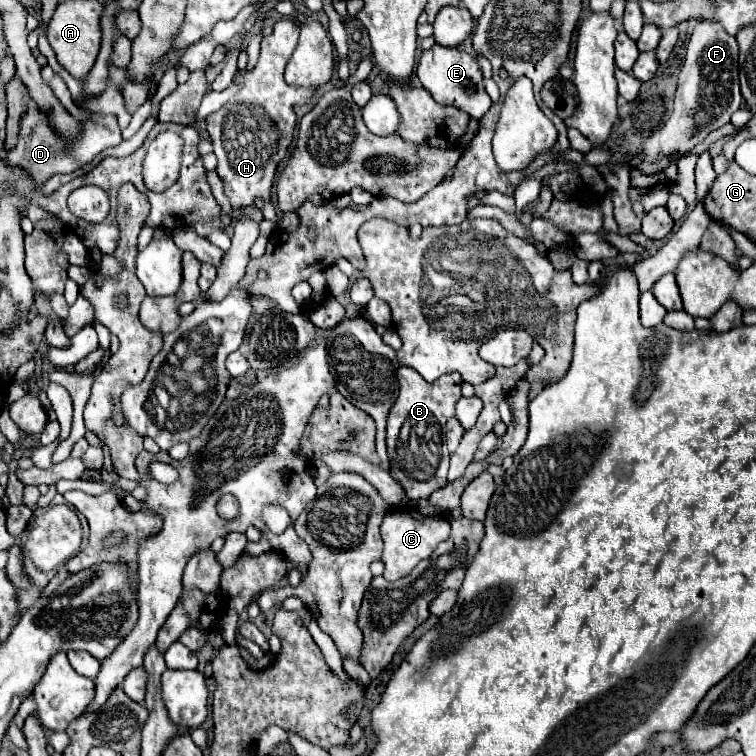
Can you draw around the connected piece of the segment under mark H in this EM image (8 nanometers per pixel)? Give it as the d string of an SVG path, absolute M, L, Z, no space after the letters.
M296 20L276 22L272 34L262 40L260 60L256 68L248 74L236 76L236 80L242 82L240 94L230 98L224 108L206 118L206 130L218 158L216 172L224 182L224 192L230 198L234 210L252 204L256 196L262 196L266 200L270 198L276 168L286 158L294 138L294 106L308 104L314 96L314 92L294 88L284 82L284 68L294 48L298 46L298 34L300 24Z

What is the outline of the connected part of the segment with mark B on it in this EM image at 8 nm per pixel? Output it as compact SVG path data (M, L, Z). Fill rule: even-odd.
M400 366L398 382L400 382L400 394L390 410L388 428L386 428L390 474L394 476L394 480L398 480L404 486L406 496L410 500L428 498L434 490L446 486L448 482L446 480L448 452L438 426L446 424L456 414L454 406L462 398L460 392L462 378L458 376L458 372L452 372L430 384L422 376L418 376L418 372L414 372L412 368Z

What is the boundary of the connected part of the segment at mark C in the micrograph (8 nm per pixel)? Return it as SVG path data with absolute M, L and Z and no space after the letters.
M392 508L388 510L382 528L380 528L382 540L384 540L384 578L386 580L400 580L412 572L412 568L428 558L434 548L450 536L450 525L443 517L424 516L415 508Z

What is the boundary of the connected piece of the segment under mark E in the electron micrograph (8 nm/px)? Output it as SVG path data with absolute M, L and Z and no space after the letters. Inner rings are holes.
M434 46L432 50L422 52L422 58L418 62L416 70L422 86L432 94L432 98L438 104L444 106L454 106L466 112L472 118L482 118L490 110L490 96L484 90L484 76L482 70L476 62L476 56L470 56L468 52L462 52L458 48L444 48L444 46Z

